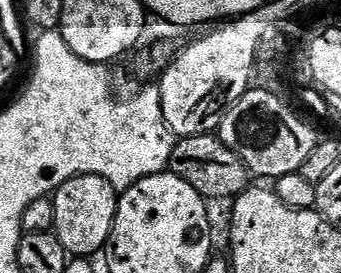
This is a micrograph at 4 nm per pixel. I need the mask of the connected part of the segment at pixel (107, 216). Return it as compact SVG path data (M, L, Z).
M74 175L69 182L61 185L53 192L55 199L55 229L53 235L64 247L68 256L91 257L94 251L102 252L108 246L111 229L115 224L115 208L117 206L117 192L115 188L96 175Z

